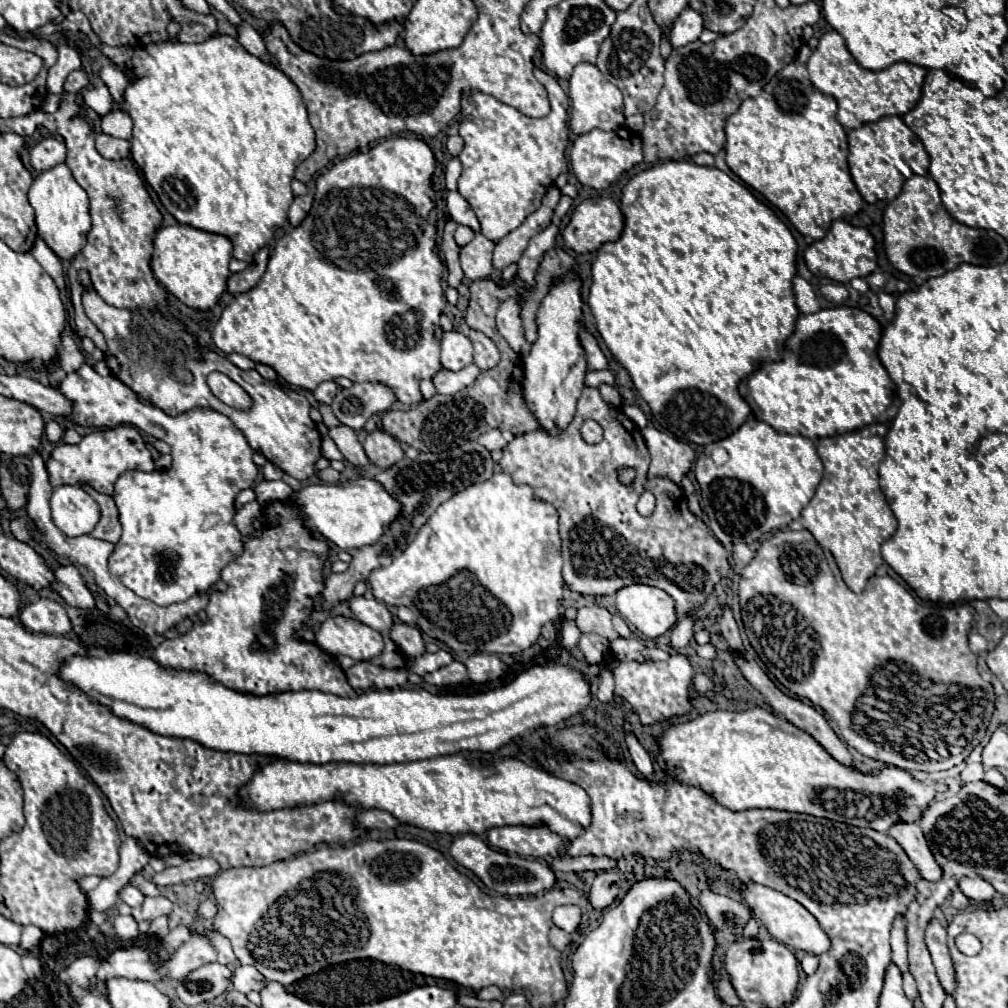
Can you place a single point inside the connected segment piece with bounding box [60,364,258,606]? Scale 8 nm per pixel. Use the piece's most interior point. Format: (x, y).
(178, 532)

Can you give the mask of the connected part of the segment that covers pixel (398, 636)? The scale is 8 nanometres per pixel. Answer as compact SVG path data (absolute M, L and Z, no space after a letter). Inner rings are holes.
M394 620L394 624L388 630L388 636L392 638L392 642L406 654L418 658L424 654L424 640L422 634L416 626L408 626L400 620Z

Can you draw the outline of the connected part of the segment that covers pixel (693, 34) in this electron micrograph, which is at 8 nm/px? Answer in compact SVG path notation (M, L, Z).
M686 8L678 16L678 20L674 22L674 28L670 32L672 48L680 48L684 44L690 44L690 42L698 40L702 30L704 30L704 18L702 18L702 14L696 14L696 10Z

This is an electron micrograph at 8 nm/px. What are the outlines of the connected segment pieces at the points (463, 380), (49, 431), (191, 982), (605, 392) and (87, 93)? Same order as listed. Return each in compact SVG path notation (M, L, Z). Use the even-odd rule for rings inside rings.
M474 363L466 366L464 370L458 370L458 372L442 368L436 372L432 382L434 382L438 394L452 395L460 392L462 388L470 386L479 374L480 368Z
M54 420L48 422L46 424L46 440L52 442L52 444L58 444L60 438L62 438L62 426L58 422L54 422Z
M214 962L190 972L184 980L180 980L176 990L184 1004L194 1006L198 1002L214 1000L222 996L226 990L230 990L230 978L232 970L228 966Z
M600 384L600 394L602 394L604 402L606 402L606 404L610 404L610 406L614 406L614 408L618 408L618 406L622 404L622 398L620 398L620 394L618 394L616 386Z
M106 86L92 88L92 90L84 90L84 92L82 92L82 102L84 102L84 106L92 108L92 110L94 110L96 114L100 114L100 116L108 114L110 108L112 108L112 98L110 98Z

